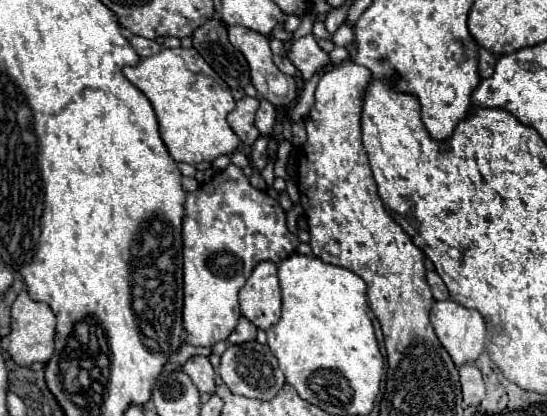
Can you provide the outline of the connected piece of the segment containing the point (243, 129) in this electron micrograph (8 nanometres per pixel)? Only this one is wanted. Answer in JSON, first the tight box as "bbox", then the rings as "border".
{"bbox":[228,97,260,145],"border":[[[242,97],[236,103],[236,109],[228,115],[228,125],[240,137],[240,141],[246,145],[252,145],[260,137],[260,131],[254,125],[256,109],[258,109],[258,99]]]}

